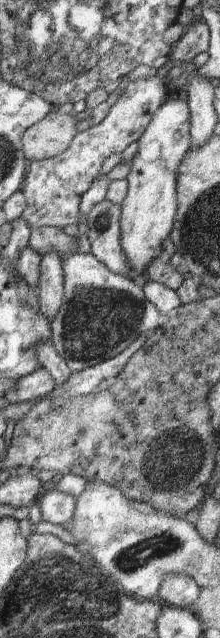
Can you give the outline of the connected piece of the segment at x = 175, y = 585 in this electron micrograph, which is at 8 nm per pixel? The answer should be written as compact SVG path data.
M164 575L157 600L178 609L191 609L202 587L188 575Z

